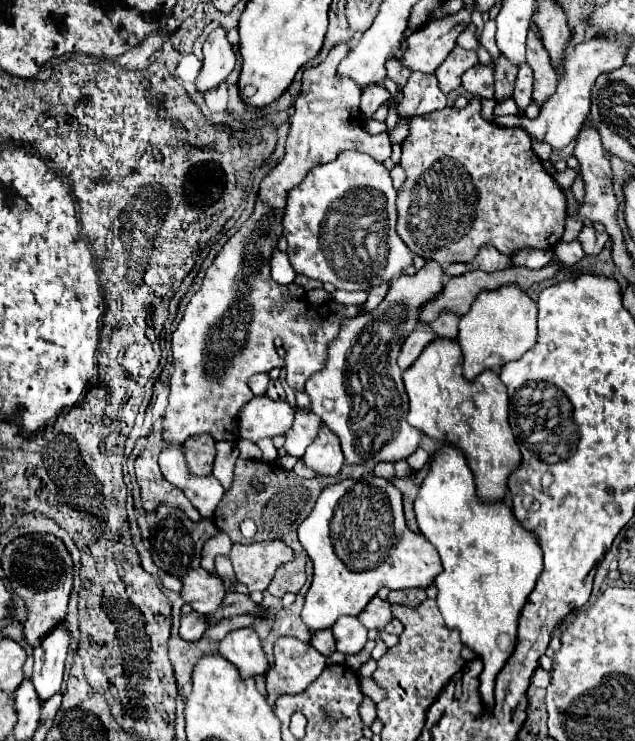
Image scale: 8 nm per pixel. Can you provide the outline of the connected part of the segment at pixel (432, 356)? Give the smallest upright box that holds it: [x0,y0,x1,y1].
[404,336,520,498]

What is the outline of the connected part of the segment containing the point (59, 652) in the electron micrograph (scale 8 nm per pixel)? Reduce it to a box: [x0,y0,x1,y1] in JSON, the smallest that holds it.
[32,622,70,700]

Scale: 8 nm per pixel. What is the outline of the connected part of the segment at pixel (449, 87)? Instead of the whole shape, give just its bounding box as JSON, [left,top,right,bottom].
[435,46,478,94]

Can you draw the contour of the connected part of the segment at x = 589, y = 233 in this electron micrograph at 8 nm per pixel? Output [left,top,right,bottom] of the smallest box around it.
[578,226,610,256]

